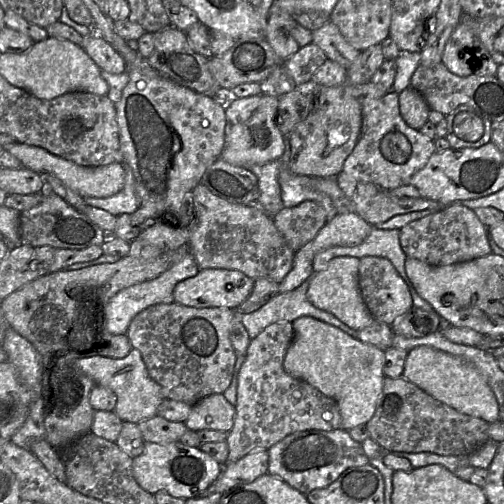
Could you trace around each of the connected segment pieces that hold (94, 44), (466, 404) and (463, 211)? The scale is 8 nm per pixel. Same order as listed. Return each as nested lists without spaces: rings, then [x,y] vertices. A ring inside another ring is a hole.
[[[94,30],[83,37],[82,48],[101,71],[120,74],[127,69],[123,56]]]
[[[417,346],[407,353],[402,377],[460,413],[488,423],[501,419],[500,406],[486,379],[473,364],[460,356],[430,346]]]
[[[453,203],[400,229],[400,245],[407,258],[415,258],[432,266],[445,266],[470,261],[492,253],[488,228],[478,219],[474,210],[461,203]]]

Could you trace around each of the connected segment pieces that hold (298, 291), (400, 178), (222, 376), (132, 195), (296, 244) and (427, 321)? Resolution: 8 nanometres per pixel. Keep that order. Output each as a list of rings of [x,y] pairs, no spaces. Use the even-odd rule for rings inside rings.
[[[311,277],[306,279],[296,289],[277,293],[258,310],[244,315],[238,315],[246,329],[249,338],[255,338],[268,325],[276,322],[293,322],[299,317],[312,317],[358,339],[358,331],[350,328],[333,314],[320,310],[307,299],[307,290]]]
[[[391,90],[383,97],[362,105],[361,133],[342,171],[357,180],[391,191],[408,183],[435,152],[433,140],[403,120],[399,110],[399,94]]]
[[[175,302],[156,304],[144,309],[131,320],[126,336],[132,348],[140,351],[148,374],[161,387],[164,399],[193,406],[209,395],[223,394],[232,382],[236,353],[229,334],[236,317],[235,309],[193,308]]]
[[[123,163],[125,172],[124,187],[116,194],[105,197],[83,197],[85,204],[108,211],[112,215],[132,214],[141,206],[135,191],[135,179],[131,168]]]
[[[307,200],[294,207],[283,207],[272,219],[287,245],[297,252],[326,224],[327,214],[320,204]]]
[[[412,306],[390,325],[393,334],[408,338],[423,337],[440,330],[441,317],[433,310]]]

